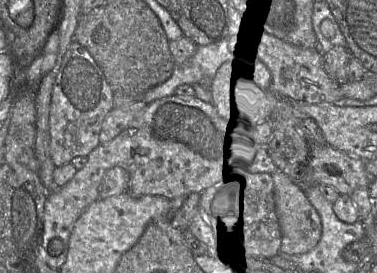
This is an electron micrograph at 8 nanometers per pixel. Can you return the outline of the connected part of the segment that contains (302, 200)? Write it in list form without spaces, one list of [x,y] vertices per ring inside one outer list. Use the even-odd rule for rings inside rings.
[[[280,170],[272,174],[276,215],[281,229],[280,252],[303,254],[313,249],[322,235],[322,222],[319,213],[309,201],[304,190]]]

